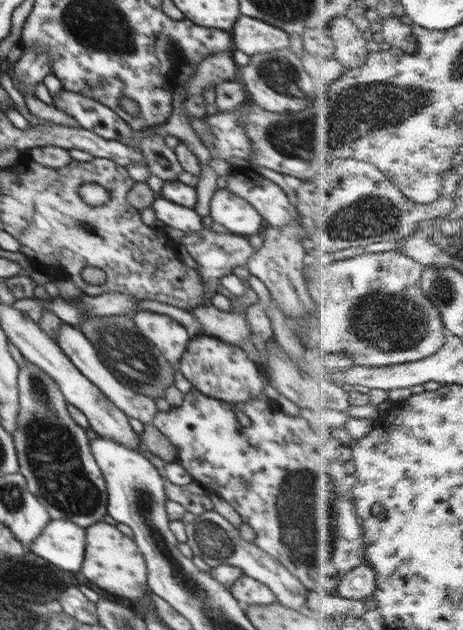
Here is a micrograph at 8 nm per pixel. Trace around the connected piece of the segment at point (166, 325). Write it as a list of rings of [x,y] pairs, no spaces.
[[[142,310],[132,317],[138,332],[144,335],[170,363],[178,363],[190,341],[186,328],[164,314]]]

